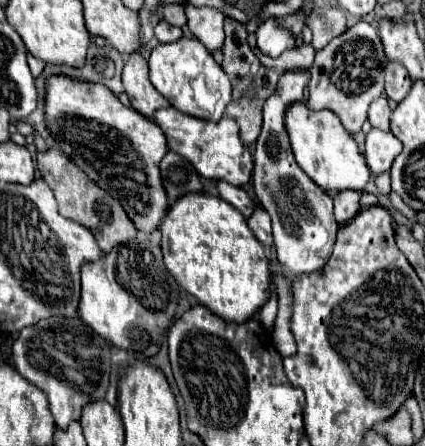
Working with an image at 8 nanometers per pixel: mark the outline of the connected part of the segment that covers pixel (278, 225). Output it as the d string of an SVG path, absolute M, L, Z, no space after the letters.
M291 69L285 71L273 91L273 95L265 101L263 107L263 129L257 139L255 147L255 167L253 167L253 187L257 193L259 203L267 209L273 221L273 245L277 251L277 259L281 263L279 273L275 275L277 293L279 293L279 313L275 319L273 341L275 347L283 357L295 353L295 343L289 331L289 317L291 317L291 281L287 277L311 273L323 269L327 259L331 257L335 245L335 233L339 229L333 217L333 203L331 197L315 185L301 169L295 165L291 145L287 141L287 131L283 129L283 109L291 101L305 101L305 87L309 85L311 71L309 69Z

